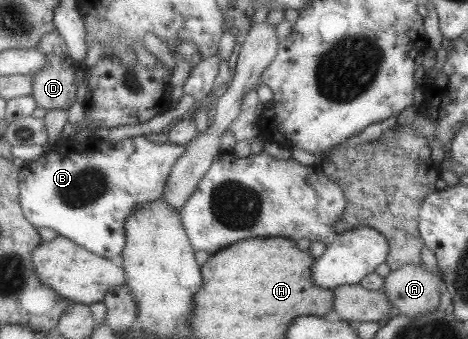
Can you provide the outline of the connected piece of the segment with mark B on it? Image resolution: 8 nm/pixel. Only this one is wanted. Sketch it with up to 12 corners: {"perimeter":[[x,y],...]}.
{"perimeter":[[143,136],[100,151],[50,147],[19,204],[118,260],[134,207],[161,197],[186,146]]}

